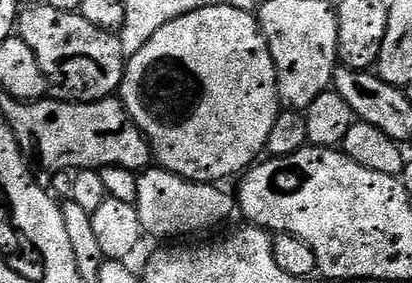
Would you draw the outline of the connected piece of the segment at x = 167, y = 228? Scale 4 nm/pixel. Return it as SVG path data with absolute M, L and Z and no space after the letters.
M159 166L146 168L137 179L134 203L144 233L149 237L186 236L210 230L234 216L238 206L235 195L228 194L221 185L182 179Z

